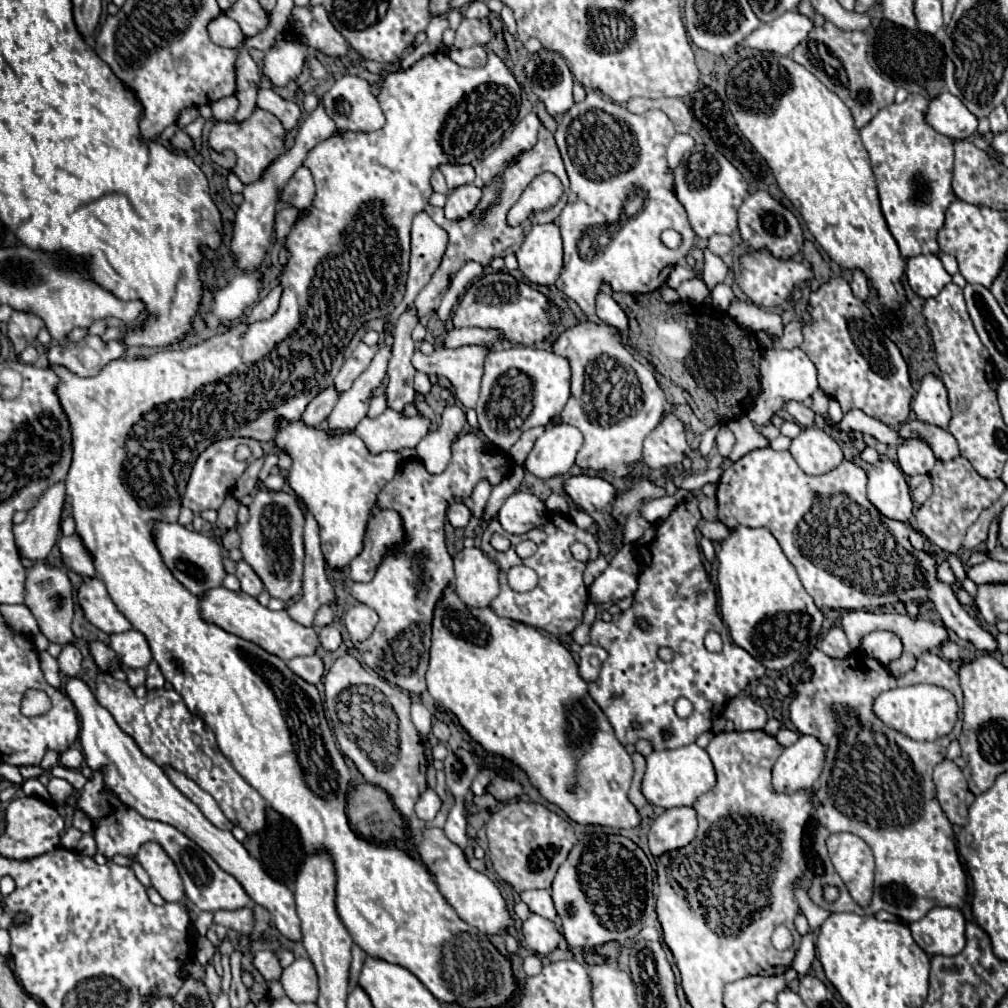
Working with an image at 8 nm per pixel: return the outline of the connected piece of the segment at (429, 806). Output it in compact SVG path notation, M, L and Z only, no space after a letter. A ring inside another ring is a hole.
M427 788L427 790L419 796L419 800L417 800L417 804L415 804L417 816L419 816L421 820L425 820L425 822L431 822L431 820L435 818L435 814L439 812L439 808L441 808L441 800L439 800L439 796L437 796L431 788Z

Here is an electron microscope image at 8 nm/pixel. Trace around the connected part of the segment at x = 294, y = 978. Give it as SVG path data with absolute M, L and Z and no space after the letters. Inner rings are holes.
M297 958L289 968L283 970L281 980L285 994L293 1002L315 1002L319 988L317 988L317 974L309 958Z

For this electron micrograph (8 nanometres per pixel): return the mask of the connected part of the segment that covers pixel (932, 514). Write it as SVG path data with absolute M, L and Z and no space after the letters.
M953 458L949 462L937 462L935 468L931 470L931 484L933 484L933 494L925 500L923 506L919 506L915 520L917 520L917 530L927 536L929 542L937 544L945 552L959 552L963 536L967 528L979 518L979 514L989 508L993 502L999 500L999 496L1005 490L1005 484L1001 478L989 480L981 478L971 462L967 458Z

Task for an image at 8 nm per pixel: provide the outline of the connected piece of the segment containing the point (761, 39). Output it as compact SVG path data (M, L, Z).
M785 12L773 22L761 24L753 34L749 34L743 44L757 50L777 52L781 56L787 56L793 52L793 48L807 38L807 34L813 30L813 22L799 14L799 12Z

